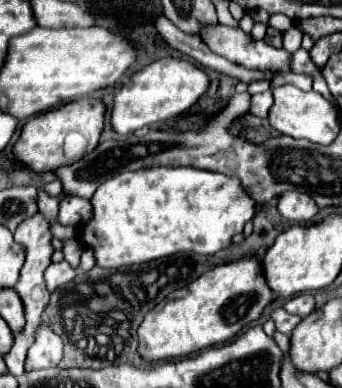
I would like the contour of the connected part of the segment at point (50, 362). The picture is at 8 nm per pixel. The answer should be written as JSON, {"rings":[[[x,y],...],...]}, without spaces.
{"rings":[[[41,324],[35,332],[35,342],[29,348],[25,370],[39,370],[39,368],[55,368],[63,356],[63,340],[47,326]]]}

